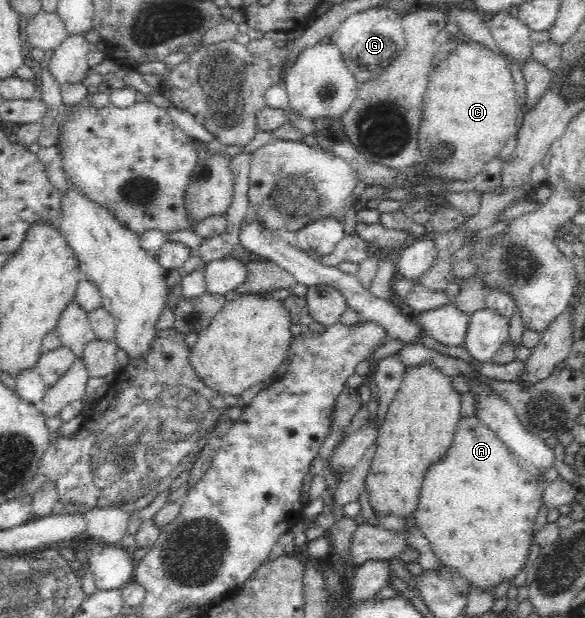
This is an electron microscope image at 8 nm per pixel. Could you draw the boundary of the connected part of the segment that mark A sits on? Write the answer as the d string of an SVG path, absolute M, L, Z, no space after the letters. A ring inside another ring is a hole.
M461 417L453 442L444 457L432 464L421 481L418 503L413 517L418 530L428 539L441 564L456 570L473 588L496 588L503 581L512 581L526 565L534 520L540 506L542 485L535 472L516 462L507 445L483 425L478 417Z

